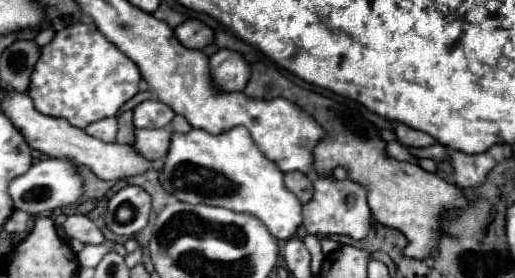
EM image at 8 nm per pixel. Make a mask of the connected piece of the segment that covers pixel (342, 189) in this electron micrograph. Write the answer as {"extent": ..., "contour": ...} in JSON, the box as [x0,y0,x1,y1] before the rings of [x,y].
{"extent":[303,174,372,240],"contour":[[[313,174],[313,184],[315,184],[315,194],[311,202],[303,206],[303,226],[309,234],[349,234],[355,240],[361,240],[367,236],[372,225],[372,216],[369,206],[367,206],[367,194],[361,184],[355,184],[351,180],[333,180],[327,176],[327,180],[319,178]]]}

